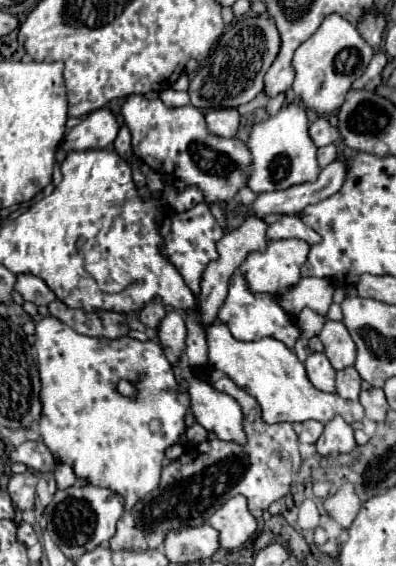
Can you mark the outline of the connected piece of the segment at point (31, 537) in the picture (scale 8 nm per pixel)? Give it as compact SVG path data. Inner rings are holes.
M19 523L19 525L17 525L17 539L19 539L25 547L31 547L31 545L37 543L37 533L33 531L31 525Z

